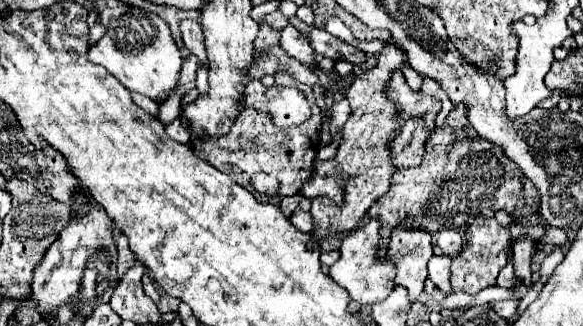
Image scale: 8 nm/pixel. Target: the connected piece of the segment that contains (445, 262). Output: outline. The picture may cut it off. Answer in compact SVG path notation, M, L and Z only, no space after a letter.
M433 257L431 261L429 261L429 279L435 283L435 287L441 291L441 293L445 293L445 295L449 295L451 293L451 283L449 283L449 275L451 275L451 271L449 271L449 267L451 267L451 257Z

